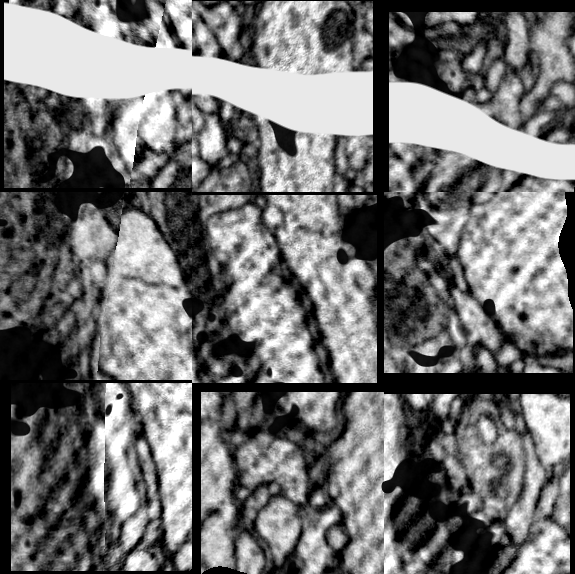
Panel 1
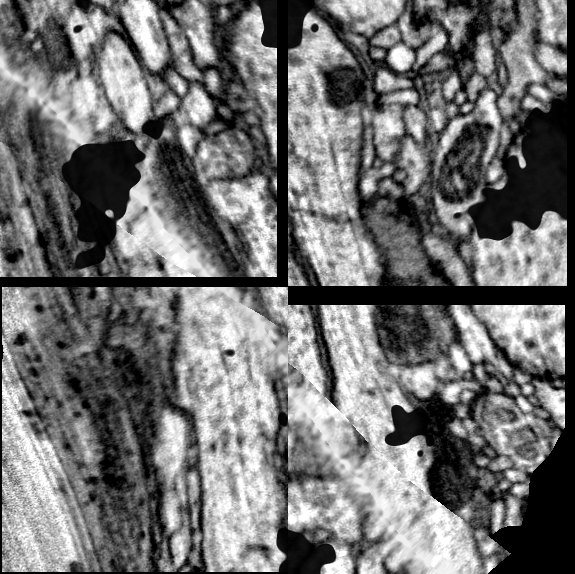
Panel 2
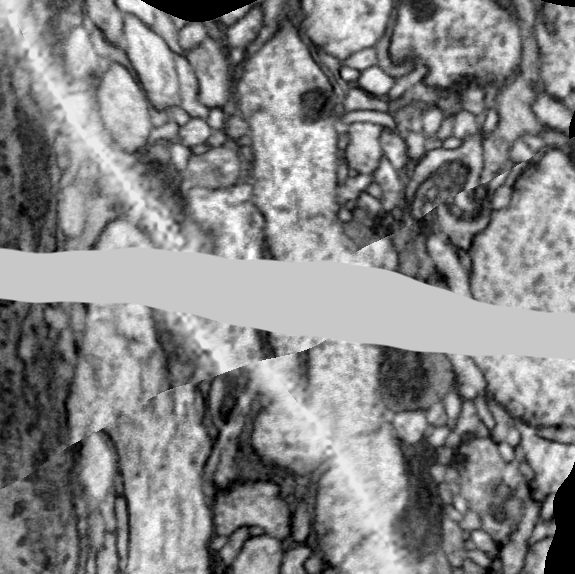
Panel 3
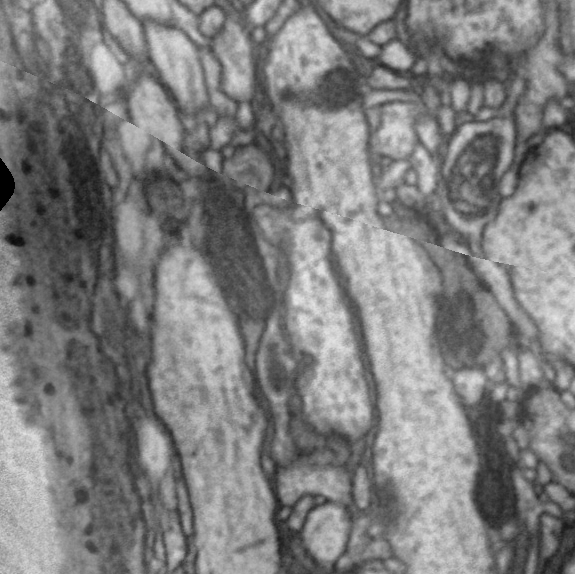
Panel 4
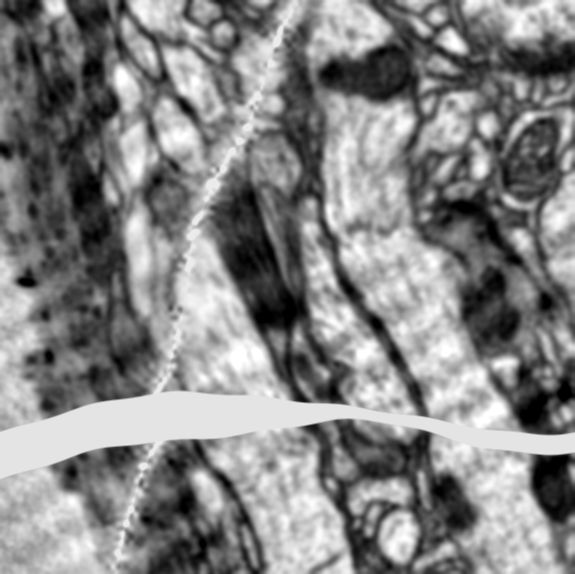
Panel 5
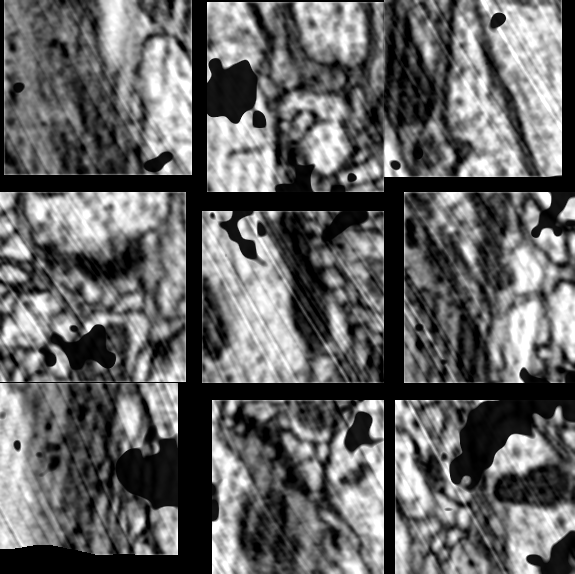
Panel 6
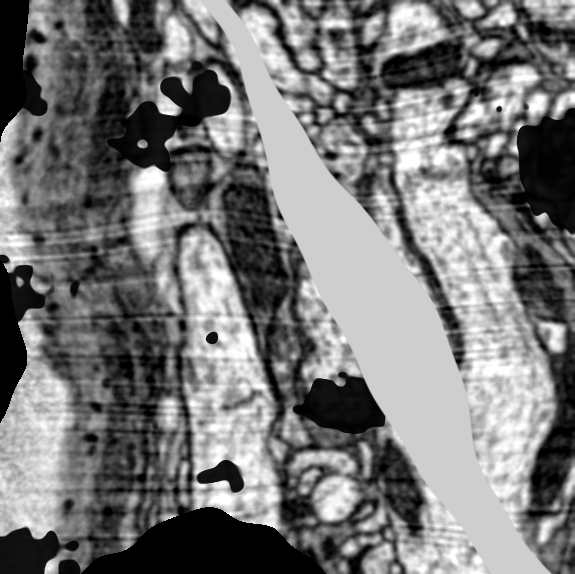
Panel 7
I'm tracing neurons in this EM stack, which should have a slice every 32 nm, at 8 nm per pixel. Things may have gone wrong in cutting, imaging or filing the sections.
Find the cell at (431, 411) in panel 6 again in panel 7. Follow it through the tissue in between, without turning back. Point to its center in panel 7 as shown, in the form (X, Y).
(313, 2)

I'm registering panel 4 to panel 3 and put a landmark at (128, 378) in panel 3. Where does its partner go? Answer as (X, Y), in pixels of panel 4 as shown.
(203, 339)

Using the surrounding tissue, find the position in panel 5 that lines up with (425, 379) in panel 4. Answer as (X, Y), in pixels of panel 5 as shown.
(463, 370)

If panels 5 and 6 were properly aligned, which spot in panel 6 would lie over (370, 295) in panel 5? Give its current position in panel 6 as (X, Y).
(509, 64)

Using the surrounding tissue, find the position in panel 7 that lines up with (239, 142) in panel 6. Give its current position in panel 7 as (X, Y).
(241, 509)

